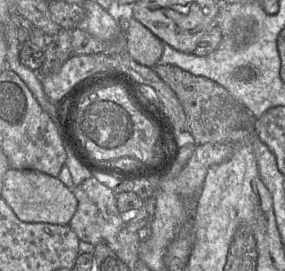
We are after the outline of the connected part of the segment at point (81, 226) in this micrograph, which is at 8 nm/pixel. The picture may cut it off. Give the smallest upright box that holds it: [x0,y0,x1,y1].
[70,176,127,245]

